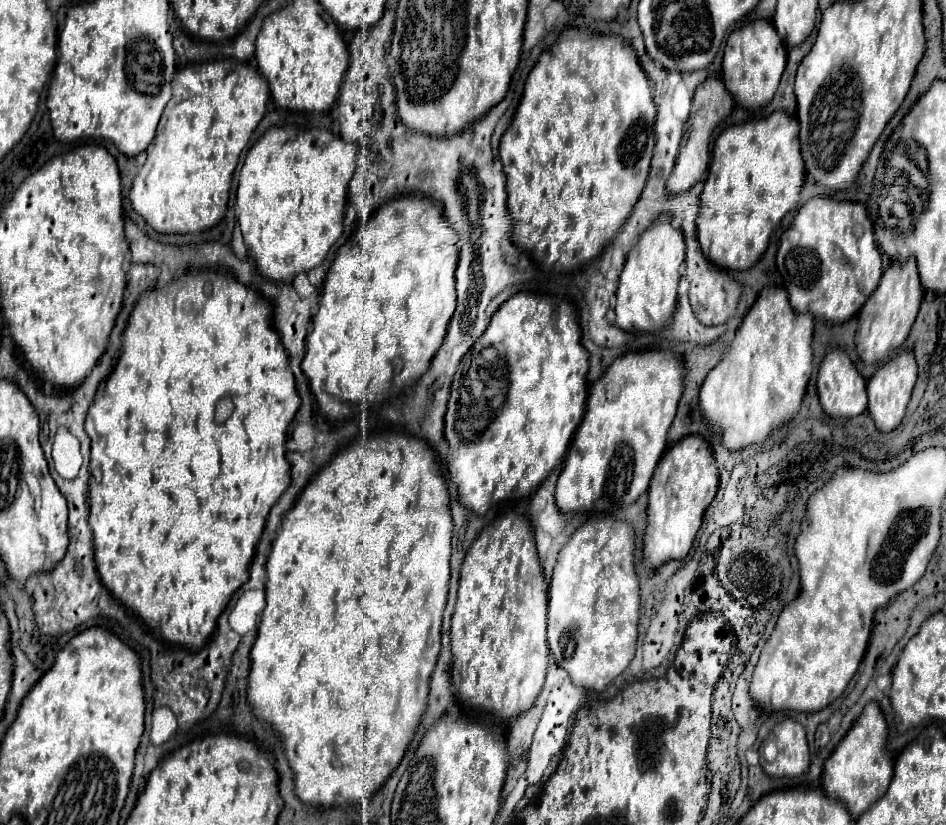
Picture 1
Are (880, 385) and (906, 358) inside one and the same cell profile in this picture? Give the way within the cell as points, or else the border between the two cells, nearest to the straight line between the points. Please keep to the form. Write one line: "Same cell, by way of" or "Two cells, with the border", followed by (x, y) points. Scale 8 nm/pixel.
Same cell, by way of (879, 379)

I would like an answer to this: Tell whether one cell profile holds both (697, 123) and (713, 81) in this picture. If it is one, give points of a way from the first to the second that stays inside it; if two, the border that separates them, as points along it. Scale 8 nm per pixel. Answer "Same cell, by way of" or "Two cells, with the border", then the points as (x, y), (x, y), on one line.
Same cell, by way of (712, 104)

